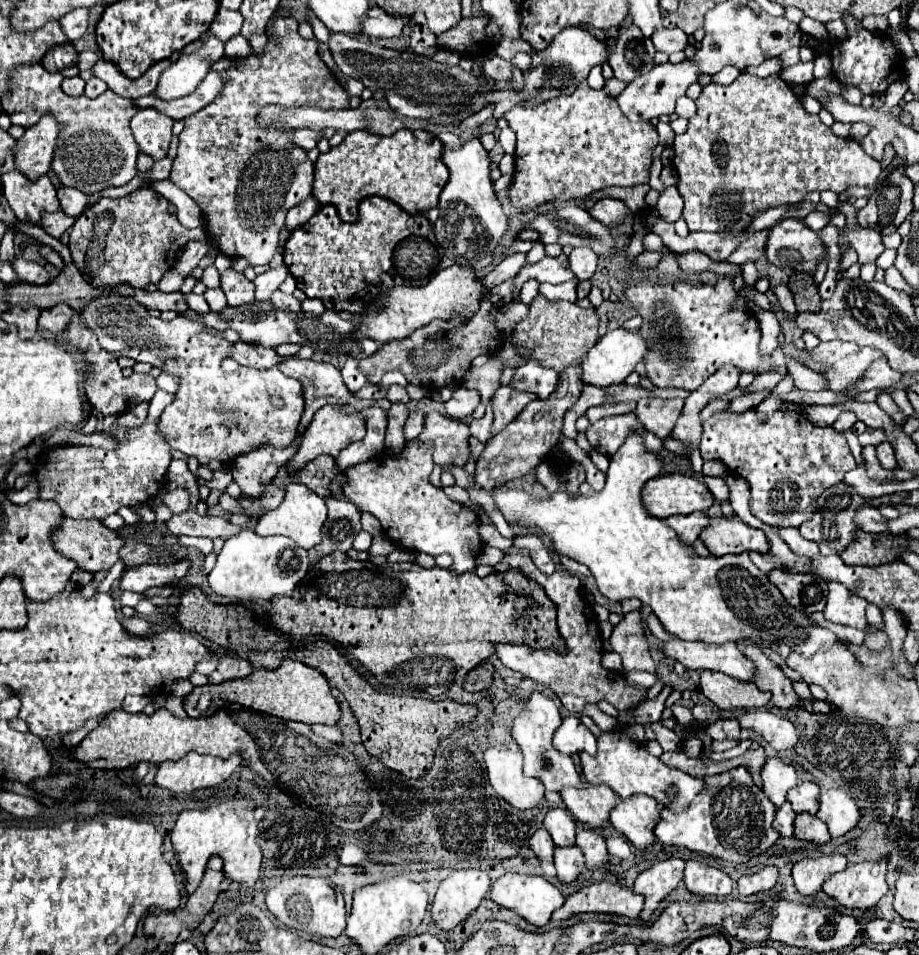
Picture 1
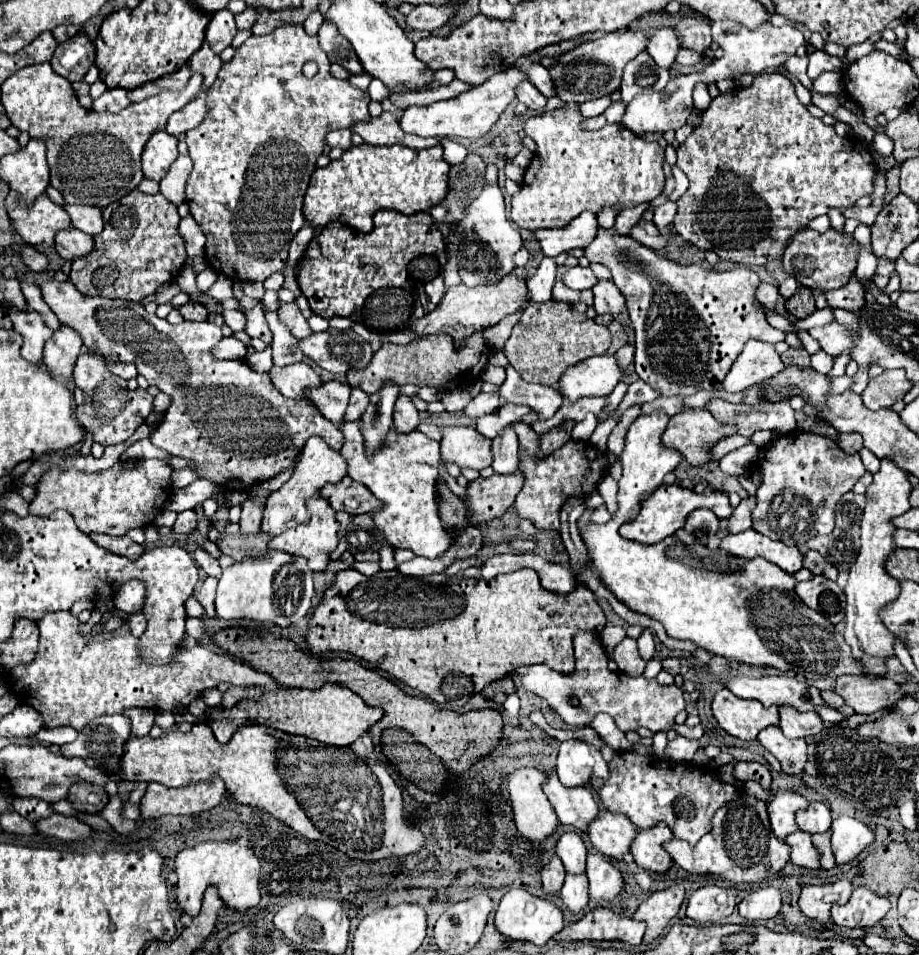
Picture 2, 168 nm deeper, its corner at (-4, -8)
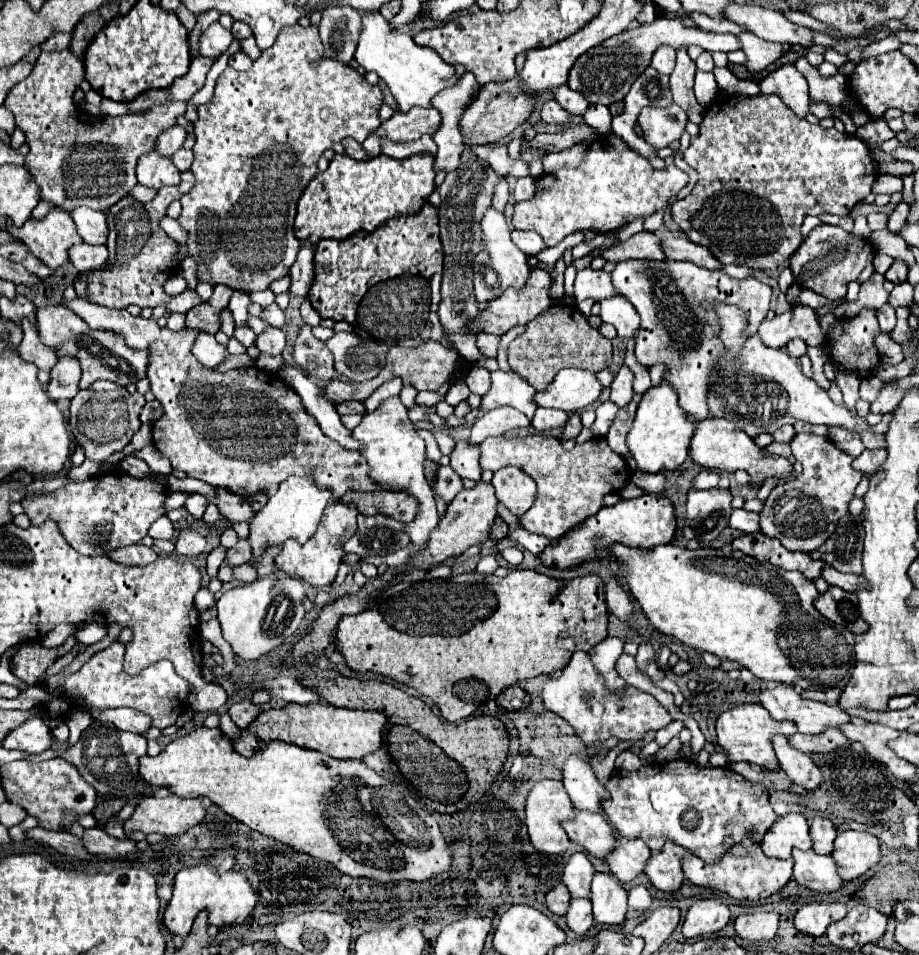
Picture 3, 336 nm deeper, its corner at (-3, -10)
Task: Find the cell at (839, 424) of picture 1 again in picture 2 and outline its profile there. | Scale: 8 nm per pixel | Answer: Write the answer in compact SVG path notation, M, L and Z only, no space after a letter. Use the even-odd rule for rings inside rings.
M838 434L836 442L838 442L848 454L858 454L860 448L864 446L864 444L862 444L862 436L858 436L858 434Z

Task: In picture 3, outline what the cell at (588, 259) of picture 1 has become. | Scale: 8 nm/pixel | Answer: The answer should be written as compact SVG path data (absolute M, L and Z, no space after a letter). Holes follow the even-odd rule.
M617 294L601 300L599 306L601 306L601 314L599 314L601 320L613 324L621 338L631 338L633 332L637 332L639 316L637 316L637 310L629 304L629 300Z

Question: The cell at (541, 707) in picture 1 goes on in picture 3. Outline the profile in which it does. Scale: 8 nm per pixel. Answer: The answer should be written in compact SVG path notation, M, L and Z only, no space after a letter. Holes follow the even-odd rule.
M573 808L573 820L565 820L561 826L575 844L595 858L605 858L615 844L613 828L599 812Z

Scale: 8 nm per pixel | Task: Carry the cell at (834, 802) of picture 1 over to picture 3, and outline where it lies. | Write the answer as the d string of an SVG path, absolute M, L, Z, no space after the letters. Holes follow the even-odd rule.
M861 830L839 832L831 858L835 860L837 872L843 880L859 878L879 862L879 840Z

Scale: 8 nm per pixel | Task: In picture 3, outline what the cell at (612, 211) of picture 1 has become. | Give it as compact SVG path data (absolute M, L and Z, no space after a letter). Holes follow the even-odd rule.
M681 236L661 238L661 250L669 260L687 260L709 270L717 270L721 266L719 260L715 260L707 248L693 244L689 238L681 238Z

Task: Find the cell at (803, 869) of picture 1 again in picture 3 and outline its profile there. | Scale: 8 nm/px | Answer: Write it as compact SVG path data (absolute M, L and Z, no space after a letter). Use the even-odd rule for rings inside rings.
M809 902L795 914L795 928L811 936L823 936L833 920L841 920L847 914L843 902Z

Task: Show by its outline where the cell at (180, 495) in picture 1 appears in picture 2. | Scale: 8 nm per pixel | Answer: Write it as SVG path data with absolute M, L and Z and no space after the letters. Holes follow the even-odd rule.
M194 510L180 512L180 514L178 514L178 520L176 520L176 524L174 524L174 532L190 534L190 532L194 532L194 528L196 528L196 514L194 514Z

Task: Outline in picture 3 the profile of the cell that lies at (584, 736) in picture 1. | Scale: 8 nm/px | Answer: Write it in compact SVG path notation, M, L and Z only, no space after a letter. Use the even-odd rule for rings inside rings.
M571 754L563 764L563 784L575 808L599 810L601 800L609 796L609 790L599 782L587 758Z

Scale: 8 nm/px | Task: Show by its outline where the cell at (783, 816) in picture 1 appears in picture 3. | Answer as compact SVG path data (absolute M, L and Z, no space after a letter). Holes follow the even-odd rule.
M793 848L793 860L793 878L801 886L807 886L817 892L833 892L843 882L837 874L837 866L831 856L821 856L813 850Z

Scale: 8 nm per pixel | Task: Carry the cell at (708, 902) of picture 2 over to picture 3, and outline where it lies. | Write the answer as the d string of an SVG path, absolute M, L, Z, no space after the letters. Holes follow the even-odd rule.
M699 898L689 908L685 922L683 922L683 936L685 938L699 938L711 932L725 928L729 922L731 912L729 908L715 900L715 898Z

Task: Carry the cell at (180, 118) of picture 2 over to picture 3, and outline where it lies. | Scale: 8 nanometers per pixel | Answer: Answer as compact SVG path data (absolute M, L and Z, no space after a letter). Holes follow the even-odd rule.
M175 124L159 136L157 152L163 152L163 156L173 156L181 148L185 138L187 138L187 128L181 124Z

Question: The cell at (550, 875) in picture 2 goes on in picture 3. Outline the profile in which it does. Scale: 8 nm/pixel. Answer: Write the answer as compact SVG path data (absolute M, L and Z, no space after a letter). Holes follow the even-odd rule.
M559 882L557 886L553 886L549 892L547 892L547 908L553 912L553 914L565 914L567 912L567 906L569 906L569 890L563 882Z

